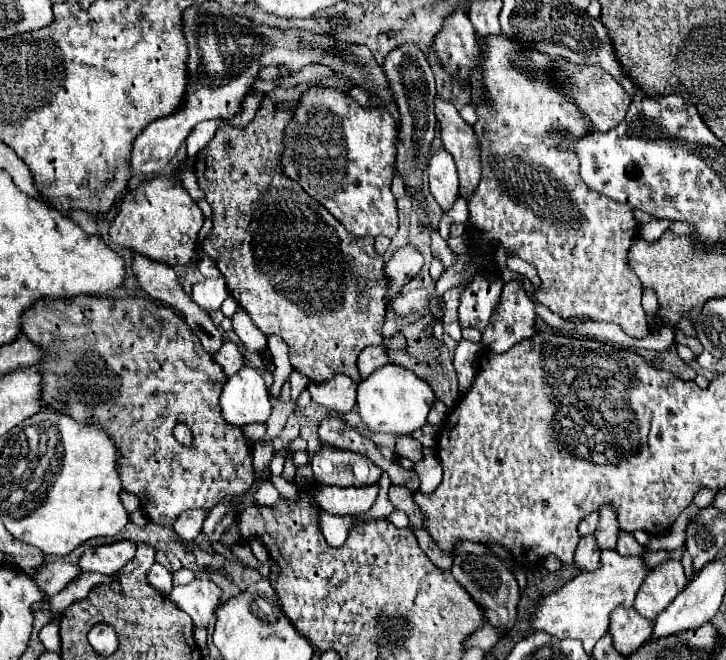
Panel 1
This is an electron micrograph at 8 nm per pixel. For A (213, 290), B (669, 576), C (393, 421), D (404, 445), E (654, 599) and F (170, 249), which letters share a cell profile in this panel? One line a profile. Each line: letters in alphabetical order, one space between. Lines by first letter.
A
B E
C
D
F

